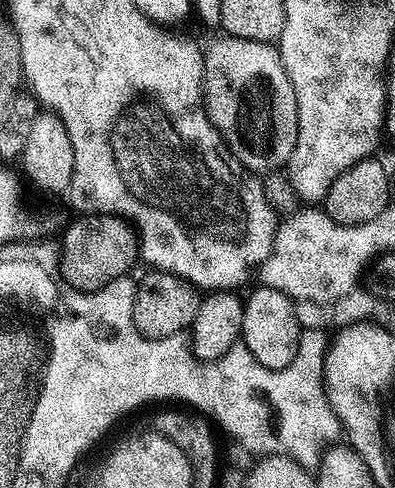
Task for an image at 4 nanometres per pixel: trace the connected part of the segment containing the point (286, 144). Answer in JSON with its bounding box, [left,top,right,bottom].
[203,37,297,173]

